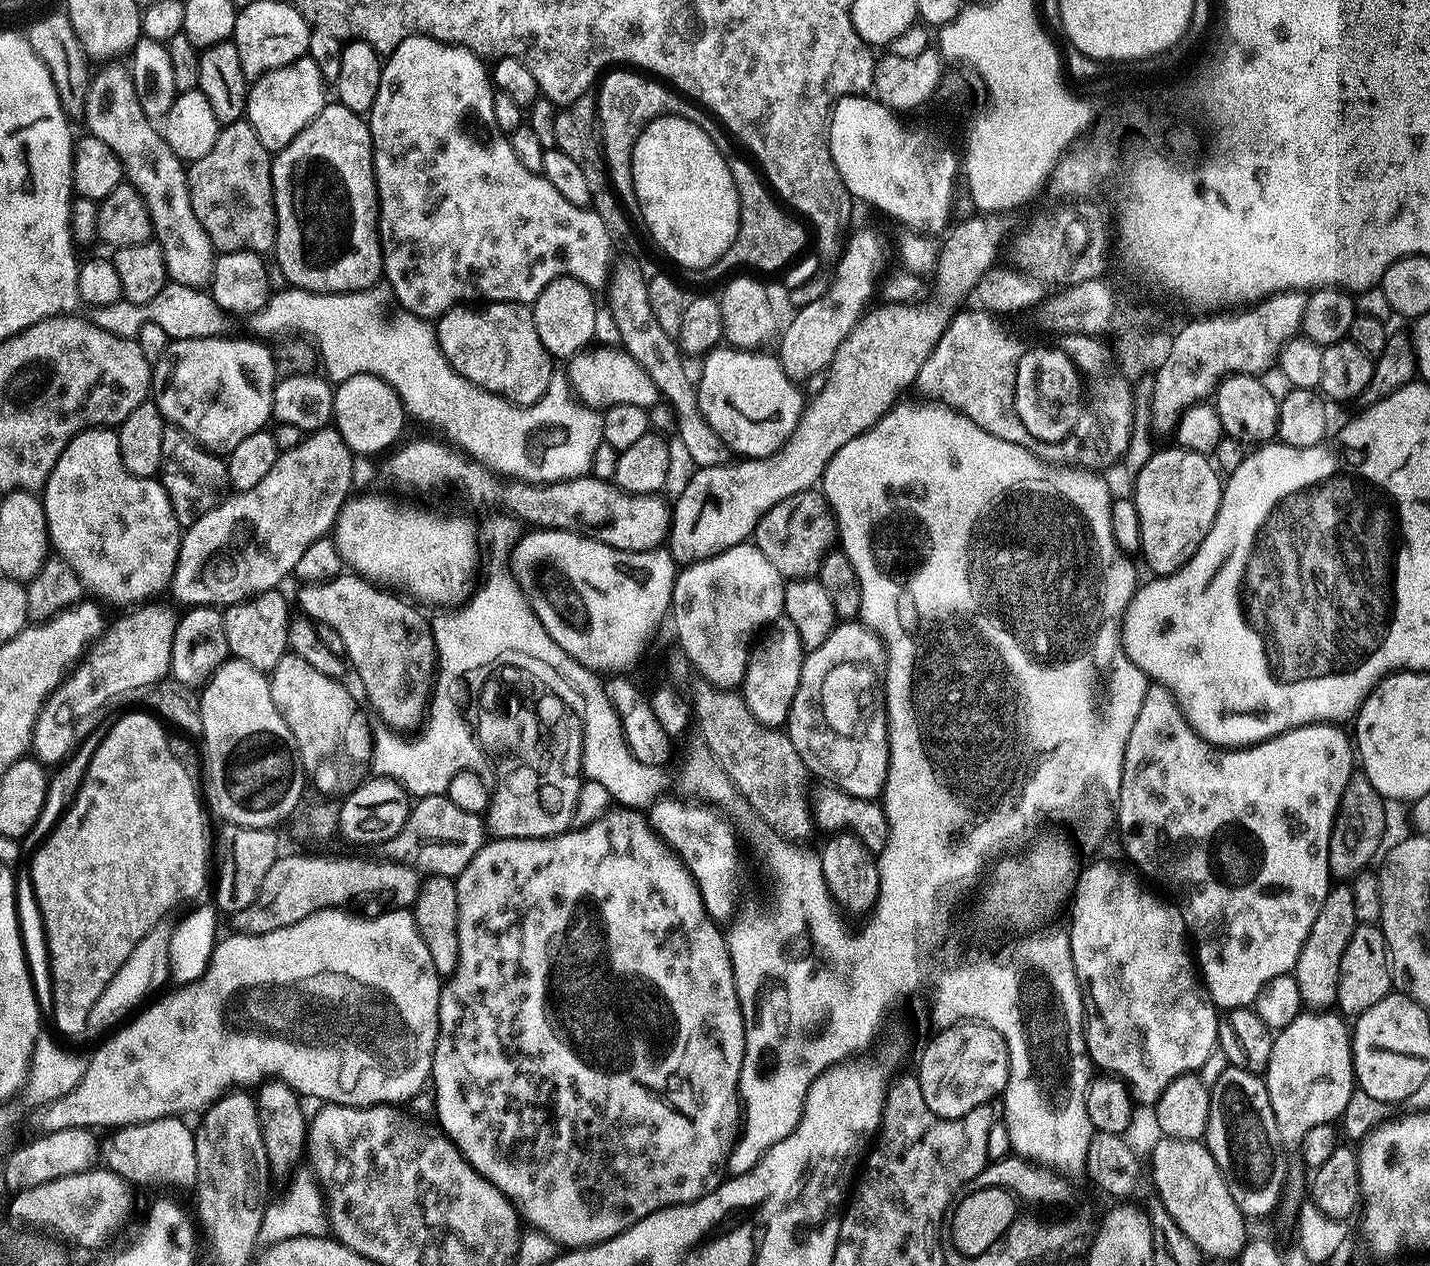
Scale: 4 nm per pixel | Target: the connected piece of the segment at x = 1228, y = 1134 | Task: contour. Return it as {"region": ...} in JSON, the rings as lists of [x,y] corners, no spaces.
{"region":[[[1243,1067],[1224,1068],[1217,1074],[1216,1081],[1211,1081],[1206,1143],[1214,1162],[1218,1162],[1222,1170],[1230,1198],[1234,1198],[1245,1217],[1252,1218],[1266,1215],[1277,1203],[1282,1188],[1280,1172],[1276,1169],[1280,1135],[1265,1077],[1251,1067]]]}

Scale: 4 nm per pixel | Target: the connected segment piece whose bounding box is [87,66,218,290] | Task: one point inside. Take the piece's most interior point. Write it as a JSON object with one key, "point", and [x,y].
{"point":[161,179]}

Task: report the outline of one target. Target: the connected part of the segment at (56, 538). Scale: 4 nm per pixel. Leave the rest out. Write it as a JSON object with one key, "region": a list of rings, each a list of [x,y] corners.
{"region":[[[111,427],[87,428],[84,432],[79,432],[69,442],[66,450],[62,450],[62,454],[50,474],[50,478],[43,486],[42,503],[44,513],[46,514],[46,522],[48,523],[48,538],[55,555],[72,567],[74,574],[78,574],[78,578],[84,583],[85,593],[92,595],[93,592],[97,596],[93,596],[97,601],[103,602],[105,605],[108,603],[132,604],[128,606],[136,606],[141,602],[148,602],[153,598],[159,597],[156,595],[163,588],[165,591],[171,585],[172,575],[176,569],[178,554],[180,553],[181,526],[174,518],[174,510],[170,506],[170,498],[166,494],[164,485],[160,483],[159,479],[149,478],[147,476],[135,476],[126,470],[126,466],[122,462],[122,454],[120,453],[120,437]]]}

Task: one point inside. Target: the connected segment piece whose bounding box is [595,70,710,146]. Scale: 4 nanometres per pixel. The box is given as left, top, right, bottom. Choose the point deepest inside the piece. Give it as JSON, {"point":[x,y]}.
{"point":[627,102]}

